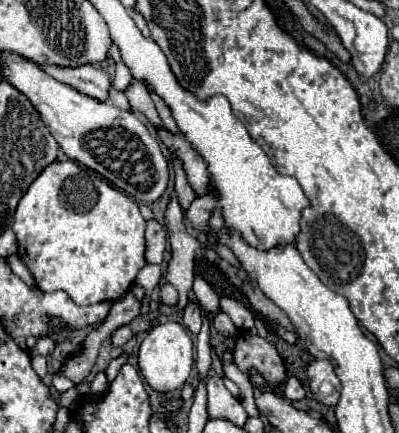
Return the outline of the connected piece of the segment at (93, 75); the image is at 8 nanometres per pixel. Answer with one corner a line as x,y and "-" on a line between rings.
40,64
44,72
48,72
52,78
58,82
64,82
76,90
80,90
86,96
92,96
96,100
108,100
108,88
110,88
110,78
108,74
92,64
76,66
76,68
62,68
62,66
48,66

